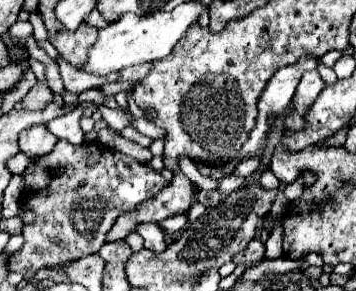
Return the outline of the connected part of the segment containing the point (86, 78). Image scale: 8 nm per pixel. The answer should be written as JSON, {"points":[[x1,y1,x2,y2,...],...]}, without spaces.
{"points":[[59,57,57,60,61,79,65,83,65,89,71,91,71,93,81,93,81,91,87,91,91,87,97,87,97,85,103,85,107,81,115,81,119,77,119,73,111,73,107,77,97,77,97,75,89,75,89,73,83,73,83,71,77,71,77,67,71,67,71,65]]}

